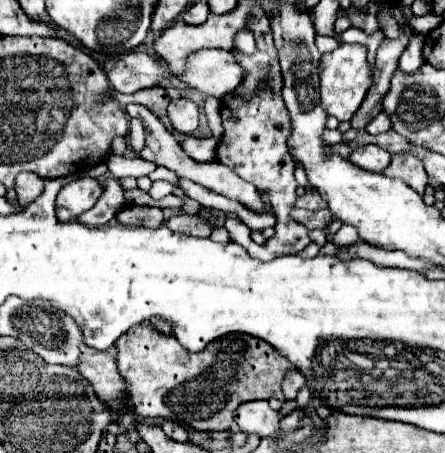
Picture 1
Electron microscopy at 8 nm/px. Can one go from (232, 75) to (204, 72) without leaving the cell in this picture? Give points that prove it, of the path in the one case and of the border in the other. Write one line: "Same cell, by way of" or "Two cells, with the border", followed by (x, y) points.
Same cell, by way of (218, 74)

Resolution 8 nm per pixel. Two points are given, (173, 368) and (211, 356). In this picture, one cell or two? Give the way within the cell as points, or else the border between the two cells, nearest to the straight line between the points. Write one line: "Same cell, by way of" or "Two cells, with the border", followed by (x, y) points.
Same cell, by way of (181, 371)

